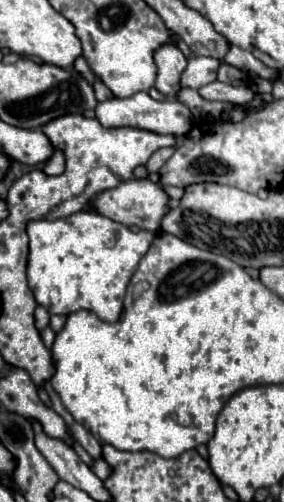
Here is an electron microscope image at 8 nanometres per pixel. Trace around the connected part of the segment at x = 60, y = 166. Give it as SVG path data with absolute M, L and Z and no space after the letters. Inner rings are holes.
M55 150L54 155L45 164L43 171L50 176L61 175L65 171L65 158L61 150Z

